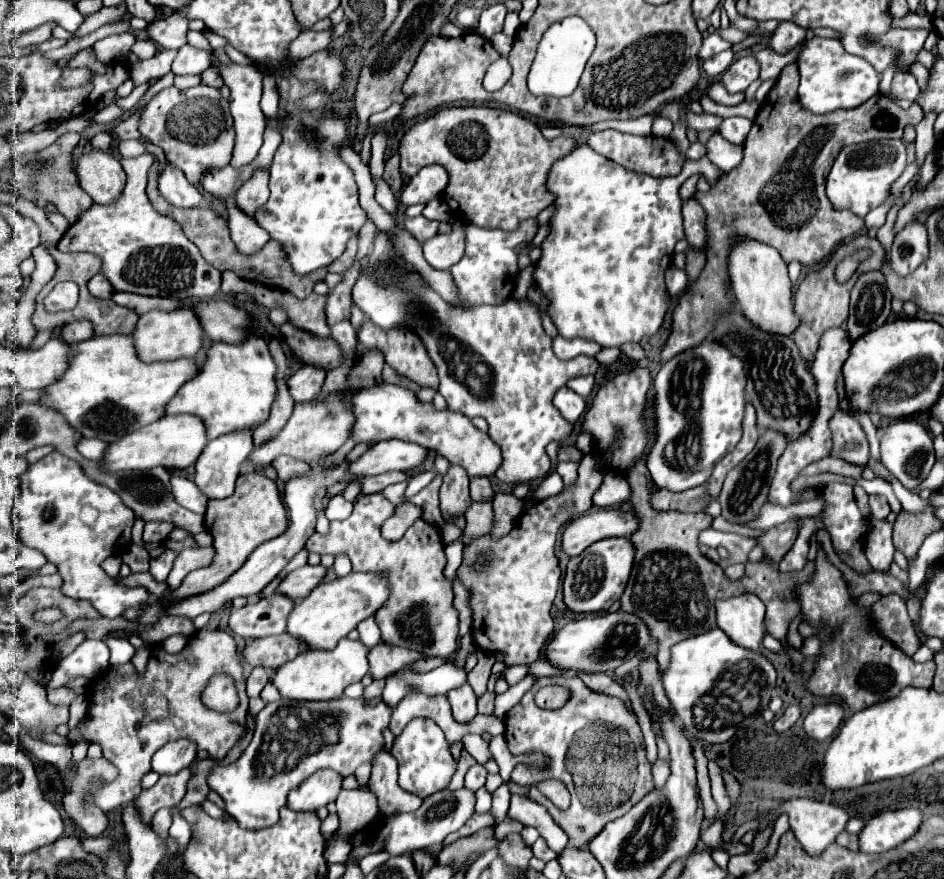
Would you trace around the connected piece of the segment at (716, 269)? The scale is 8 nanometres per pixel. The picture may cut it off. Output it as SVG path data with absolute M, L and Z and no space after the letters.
M787 64L781 70L767 100L759 108L753 128L743 144L741 164L729 172L723 172L717 178L717 182L709 188L709 192L695 192L695 200L707 212L707 234L709 234L707 266L703 268L697 282L679 298L673 310L671 334L663 344L661 364L685 352L687 348L699 346L711 332L713 322L717 320L717 312L723 312L727 310L727 304L729 306L733 304L733 298L727 292L729 288L727 252L735 242L735 238L755 238L763 244L769 244L777 248L777 252L785 262L797 260L803 266L813 266L821 262L839 246L839 242L853 238L863 230L863 220L859 216L851 212L837 212L825 196L825 176L831 168L831 162L837 158L843 146L875 140L875 138L899 138L899 134L903 134L903 128L907 124L915 126L923 118L923 110L919 108L919 104L913 104L909 110L903 110L895 104L895 98L891 94L875 94L871 100L863 102L859 108L851 108L851 110L841 108L839 112L815 116L813 112L803 112L803 106L799 104L799 96L797 96L797 86L799 86L799 66Z

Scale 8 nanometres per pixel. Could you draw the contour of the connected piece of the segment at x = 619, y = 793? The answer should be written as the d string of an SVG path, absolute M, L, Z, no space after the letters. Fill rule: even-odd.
M545 676L537 678L517 706L505 716L505 740L513 756L523 752L543 752L551 758L549 768L527 768L517 764L511 772L511 780L519 786L527 786L527 798L543 804L569 836L569 846L587 848L587 840L597 836L607 822L625 816L647 792L653 790L651 764L643 756L645 744L635 714L617 698L589 690L579 676ZM543 686L565 686L571 696L557 710L539 708L533 700L535 692ZM543 780L561 780L571 794L571 808L561 812L545 798L535 786Z

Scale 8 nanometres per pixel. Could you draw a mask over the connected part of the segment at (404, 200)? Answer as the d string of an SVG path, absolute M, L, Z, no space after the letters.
M439 164L425 166L419 170L401 190L401 204L411 206L411 204L427 204L429 200L441 196L441 192L447 188L447 170Z

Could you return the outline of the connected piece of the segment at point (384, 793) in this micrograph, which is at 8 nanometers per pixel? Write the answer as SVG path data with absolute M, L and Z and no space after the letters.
M381 750L377 754L375 764L371 768L371 778L367 782L367 788L379 800L379 816L375 818L375 824L391 814L415 812L423 802L419 796L409 794L403 788L399 788L397 760L391 754L387 754L387 750Z

